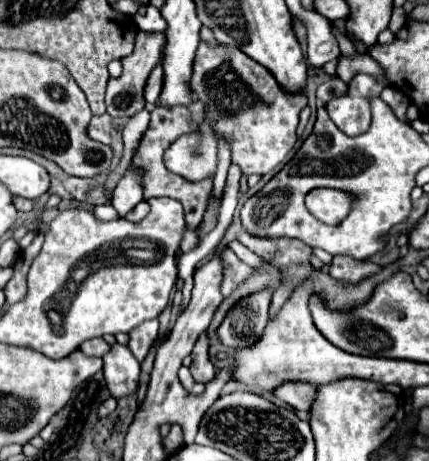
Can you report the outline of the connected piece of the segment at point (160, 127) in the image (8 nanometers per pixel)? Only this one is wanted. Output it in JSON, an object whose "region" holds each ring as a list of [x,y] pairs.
{"region":[[[160,103],[156,105],[156,109],[152,111],[152,119],[150,119],[150,127],[140,143],[140,149],[136,151],[136,157],[134,157],[134,167],[142,169],[144,175],[142,175],[142,189],[144,189],[144,199],[152,199],[152,197],[172,197],[176,201],[182,203],[184,207],[184,215],[186,215],[186,225],[188,227],[196,227],[200,221],[202,221],[202,215],[206,211],[206,205],[208,205],[208,195],[212,191],[212,179],[204,179],[204,181],[188,181],[188,179],[182,179],[174,173],[170,173],[164,163],[162,163],[162,155],[166,151],[166,147],[170,143],[174,143],[174,139],[178,139],[180,135],[188,135],[188,133],[194,133],[198,131],[198,123],[192,119],[190,111],[186,105],[178,105],[178,107],[162,107]]]}

